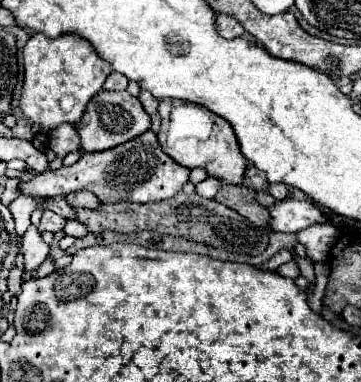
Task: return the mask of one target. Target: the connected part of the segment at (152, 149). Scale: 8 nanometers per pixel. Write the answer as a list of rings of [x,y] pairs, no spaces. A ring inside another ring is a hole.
[[[152,130],[128,140],[122,146],[102,150],[102,152],[82,152],[80,160],[72,166],[62,166],[58,170],[46,170],[38,174],[32,182],[22,182],[20,192],[30,196],[66,196],[78,190],[90,190],[98,196],[102,204],[118,202],[158,202],[176,196],[188,182],[188,168],[182,168],[168,154],[162,152],[158,138]]]

